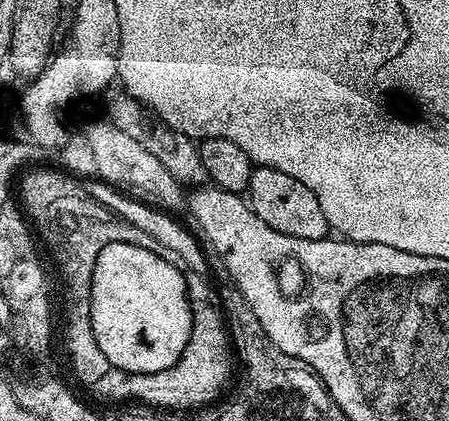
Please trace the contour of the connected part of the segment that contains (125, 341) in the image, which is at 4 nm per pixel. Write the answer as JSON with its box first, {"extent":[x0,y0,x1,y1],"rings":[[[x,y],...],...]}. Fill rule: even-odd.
{"extent":[91,243,193,375],"rings":[[[107,243],[97,257],[91,282],[91,316],[93,317],[93,337],[101,345],[116,371],[133,375],[157,373],[169,369],[181,357],[185,345],[189,345],[189,333],[193,329],[191,302],[187,296],[187,281],[184,272],[174,263],[165,261],[156,251],[141,249],[137,245]]]}

